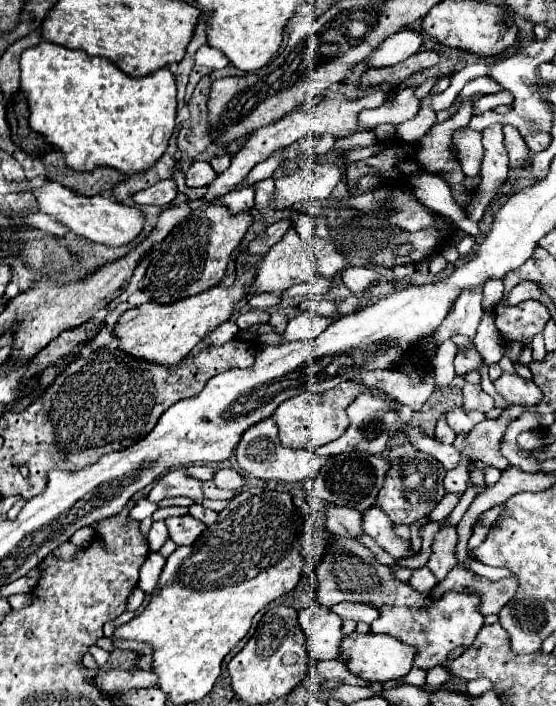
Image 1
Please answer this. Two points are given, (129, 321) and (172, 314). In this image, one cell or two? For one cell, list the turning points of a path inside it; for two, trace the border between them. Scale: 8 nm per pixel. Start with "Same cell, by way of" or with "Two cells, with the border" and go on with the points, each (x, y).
Same cell, by way of (153, 319)

